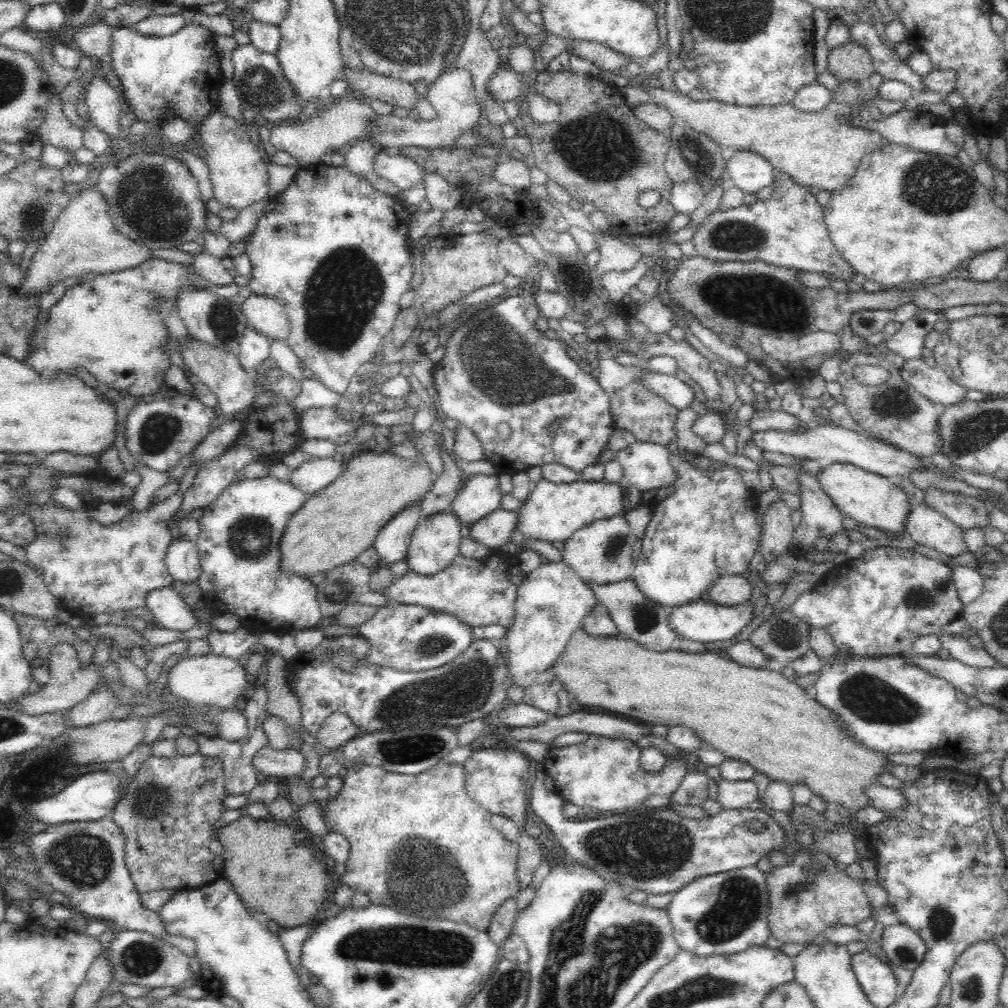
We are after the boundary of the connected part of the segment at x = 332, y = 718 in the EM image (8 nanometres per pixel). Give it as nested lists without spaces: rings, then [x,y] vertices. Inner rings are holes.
[[[334,712],[326,718],[326,721],[314,732],[315,744],[325,749],[339,750],[348,740],[360,735],[356,725],[350,723],[345,714]]]

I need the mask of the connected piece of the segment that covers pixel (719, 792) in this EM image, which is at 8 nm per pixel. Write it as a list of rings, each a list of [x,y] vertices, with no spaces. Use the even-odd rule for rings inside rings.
[[[722,780],[714,785],[713,794],[717,801],[728,810],[746,808],[748,804],[758,798],[756,784],[750,780],[740,780],[740,782],[730,782]]]

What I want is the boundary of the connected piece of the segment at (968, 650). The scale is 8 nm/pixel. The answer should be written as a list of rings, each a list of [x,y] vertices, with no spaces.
[[[963,631],[959,634],[952,634],[952,632],[937,634],[940,649],[947,650],[951,658],[960,660],[966,665],[977,668],[990,668],[997,665],[984,648],[976,648],[969,637],[965,637],[962,633]]]

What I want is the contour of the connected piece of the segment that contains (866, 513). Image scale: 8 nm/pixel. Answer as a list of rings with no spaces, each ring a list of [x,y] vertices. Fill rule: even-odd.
[[[823,462],[815,479],[845,517],[856,520],[862,527],[872,526],[883,531],[904,534],[905,516],[911,506],[906,493],[896,480],[840,462]]]

